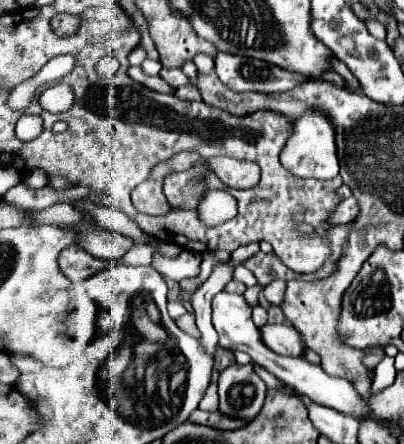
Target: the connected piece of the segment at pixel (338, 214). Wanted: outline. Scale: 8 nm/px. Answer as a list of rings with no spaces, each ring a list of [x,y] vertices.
[[[349,197],[345,199],[343,203],[339,203],[337,211],[333,213],[331,217],[331,223],[333,225],[341,225],[341,223],[351,223],[355,217],[357,217],[357,199],[355,197]]]

